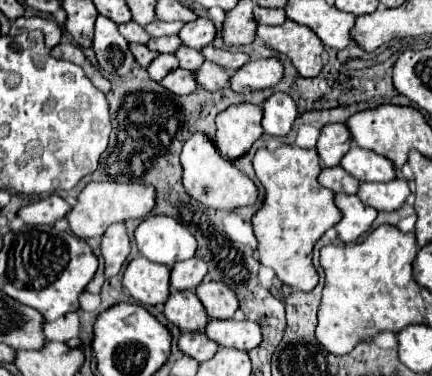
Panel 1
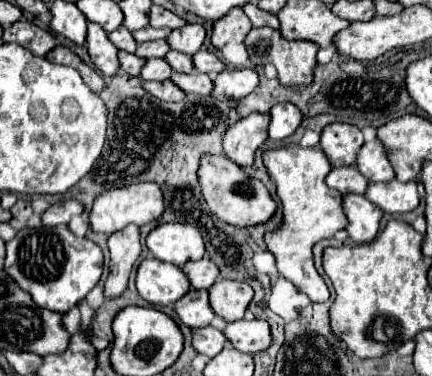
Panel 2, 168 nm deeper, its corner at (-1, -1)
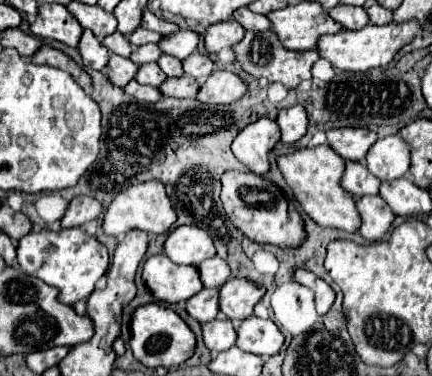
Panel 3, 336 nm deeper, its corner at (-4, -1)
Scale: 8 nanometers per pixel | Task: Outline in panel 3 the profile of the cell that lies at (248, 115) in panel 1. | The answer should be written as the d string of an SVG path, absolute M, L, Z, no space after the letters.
M273 119L249 123L233 141L233 155L253 173L265 175L269 169L269 151L279 141L279 125Z

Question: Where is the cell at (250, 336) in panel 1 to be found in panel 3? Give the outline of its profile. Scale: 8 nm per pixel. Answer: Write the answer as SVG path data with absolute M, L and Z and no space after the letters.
M249 317L237 329L237 347L253 355L275 355L285 337L271 319Z

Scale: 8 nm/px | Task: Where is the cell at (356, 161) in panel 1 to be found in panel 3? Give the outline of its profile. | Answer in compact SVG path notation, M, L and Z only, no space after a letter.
M399 135L383 137L367 153L367 169L381 181L399 179L409 171L409 145Z

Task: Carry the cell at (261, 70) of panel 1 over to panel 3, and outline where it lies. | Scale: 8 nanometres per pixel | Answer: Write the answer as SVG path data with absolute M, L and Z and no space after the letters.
M215 69L215 73L211 73L211 77L201 85L197 99L201 103L229 105L239 101L245 93L247 93L247 83L239 75Z

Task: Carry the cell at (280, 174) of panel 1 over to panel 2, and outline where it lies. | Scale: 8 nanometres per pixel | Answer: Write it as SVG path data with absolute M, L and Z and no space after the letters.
M300 145L270 149L264 151L262 157L284 205L284 225L274 233L266 233L264 241L270 253L276 257L280 275L290 279L302 293L310 297L312 303L324 303L328 301L330 291L314 267L312 245L320 239L334 237L336 231L346 229L348 225L348 217L342 211L342 193L328 189L328 185L324 183L326 175L332 169L330 161L320 145L310 149L302 149Z

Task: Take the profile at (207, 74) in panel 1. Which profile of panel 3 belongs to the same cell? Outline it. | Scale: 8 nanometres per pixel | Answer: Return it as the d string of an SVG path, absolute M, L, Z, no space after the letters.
M179 77L179 79L165 79L159 87L165 97L197 97L201 85L199 81L193 81L193 77Z

